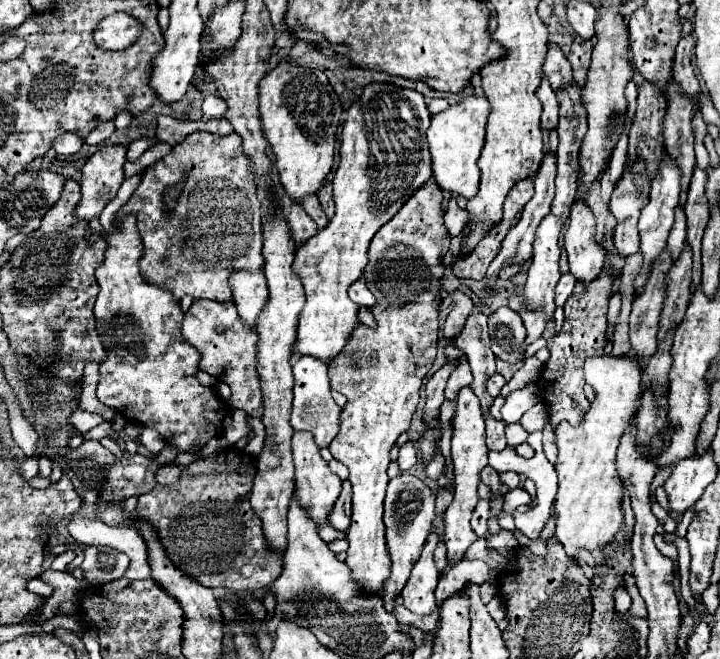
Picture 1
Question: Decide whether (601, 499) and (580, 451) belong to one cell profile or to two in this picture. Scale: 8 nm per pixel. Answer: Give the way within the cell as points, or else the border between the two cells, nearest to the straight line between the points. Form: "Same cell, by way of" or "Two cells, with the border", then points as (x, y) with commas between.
Same cell, by way of (596, 474)

